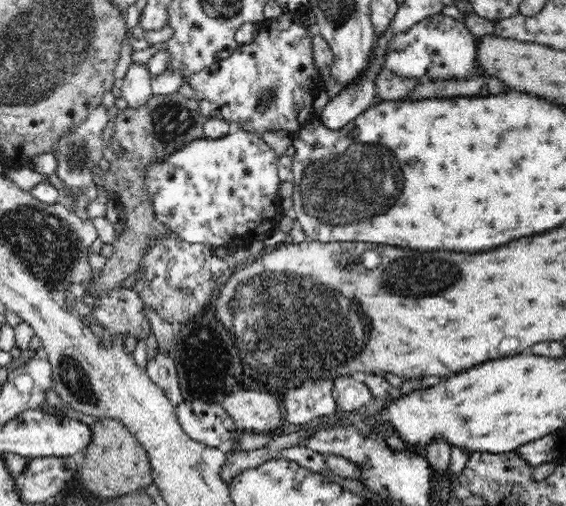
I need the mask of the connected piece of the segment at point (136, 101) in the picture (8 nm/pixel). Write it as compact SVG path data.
M131 63L121 80L120 105L126 105L129 108L143 106L152 95L151 79L147 64Z

